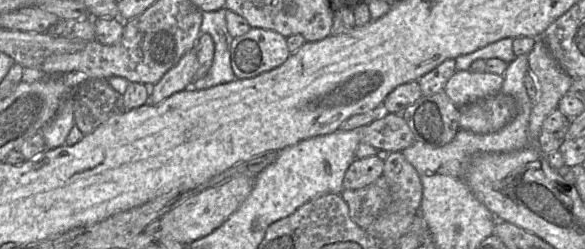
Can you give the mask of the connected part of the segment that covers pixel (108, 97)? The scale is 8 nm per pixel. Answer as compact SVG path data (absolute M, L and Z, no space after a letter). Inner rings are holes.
M84 78L72 91L75 126L87 135L115 115L126 111L123 95L104 78Z

